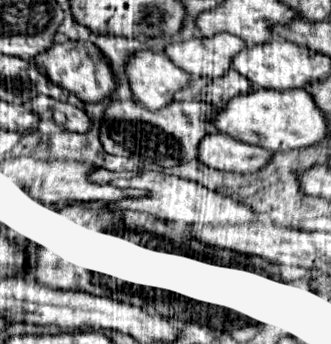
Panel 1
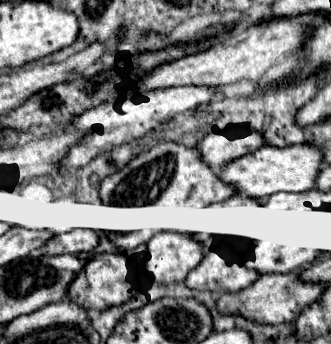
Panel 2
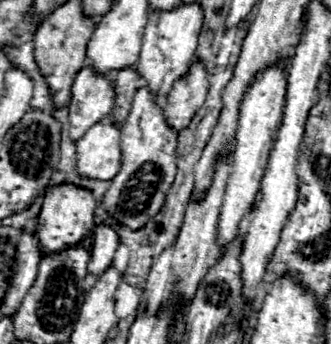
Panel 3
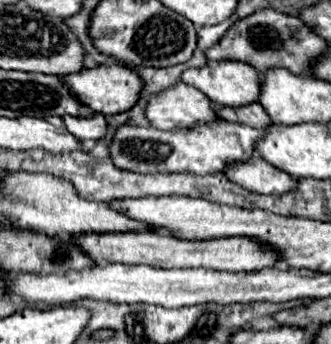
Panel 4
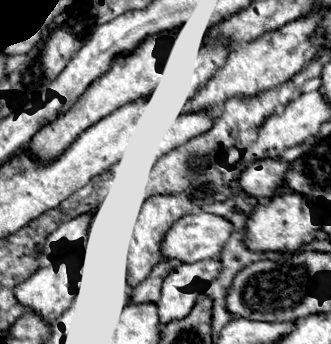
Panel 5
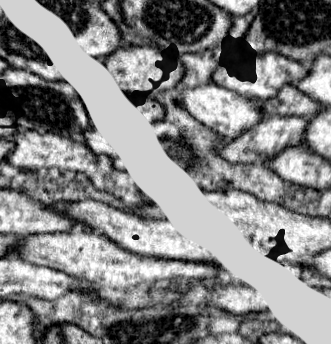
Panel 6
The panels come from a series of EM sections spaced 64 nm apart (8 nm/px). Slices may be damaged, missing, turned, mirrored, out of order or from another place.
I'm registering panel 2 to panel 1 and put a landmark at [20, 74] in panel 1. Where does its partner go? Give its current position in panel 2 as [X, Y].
[31, 288]

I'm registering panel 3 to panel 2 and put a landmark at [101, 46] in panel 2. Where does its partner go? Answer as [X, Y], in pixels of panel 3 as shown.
[277, 241]

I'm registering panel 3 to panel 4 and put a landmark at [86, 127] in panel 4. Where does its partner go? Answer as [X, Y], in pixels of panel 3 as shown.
[106, 237]

